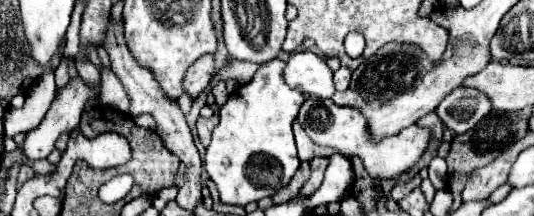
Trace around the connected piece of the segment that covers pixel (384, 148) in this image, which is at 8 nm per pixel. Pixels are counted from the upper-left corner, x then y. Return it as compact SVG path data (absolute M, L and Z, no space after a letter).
M308 97L298 113L298 119L302 121L304 131L316 145L324 147L334 147L338 153L346 155L348 159L360 157L364 169L372 179L398 179L402 173L410 171L420 157L424 155L430 139L432 139L432 129L420 127L420 125L410 125L402 129L396 135L384 137L380 141L372 141L370 129L368 129L368 119L354 107L340 107L332 99L318 99L318 97Z

